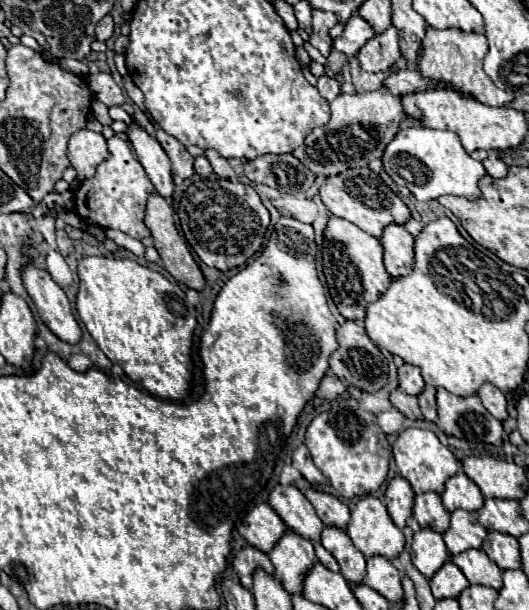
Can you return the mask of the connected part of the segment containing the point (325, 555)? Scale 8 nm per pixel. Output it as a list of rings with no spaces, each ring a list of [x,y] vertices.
[[[319,542],[314,544],[315,553],[319,562],[333,572],[339,572],[339,564],[337,560],[330,554]]]

